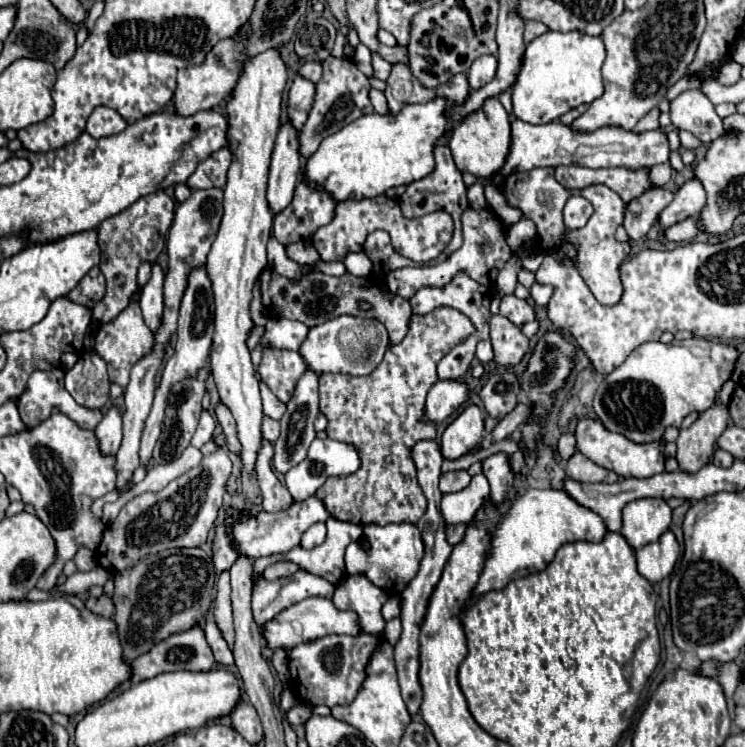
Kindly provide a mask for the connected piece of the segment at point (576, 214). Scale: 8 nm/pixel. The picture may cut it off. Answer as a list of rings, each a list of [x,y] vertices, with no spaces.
[[[573,195],[567,199],[565,209],[563,209],[563,221],[565,221],[565,227],[569,231],[581,229],[589,221],[591,215],[593,215],[593,207],[585,197]]]

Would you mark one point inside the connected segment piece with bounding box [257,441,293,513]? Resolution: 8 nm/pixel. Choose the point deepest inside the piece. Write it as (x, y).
(276, 498)

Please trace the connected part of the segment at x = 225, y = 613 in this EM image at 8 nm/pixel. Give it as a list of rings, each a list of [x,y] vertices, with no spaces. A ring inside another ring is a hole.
[[[223,573],[217,583],[217,599],[215,599],[215,621],[223,631],[223,637],[233,647],[233,613],[231,613],[231,583],[229,573]]]

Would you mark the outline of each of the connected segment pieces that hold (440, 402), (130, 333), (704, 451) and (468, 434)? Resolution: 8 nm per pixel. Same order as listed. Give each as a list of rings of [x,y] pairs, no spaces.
[[[437,381],[433,389],[429,389],[429,397],[425,403],[425,419],[441,423],[465,401],[469,401],[469,385],[465,381]]]
[[[131,303],[123,313],[121,317],[117,317],[117,321],[111,321],[109,325],[101,325],[99,331],[97,331],[97,337],[95,337],[95,351],[107,361],[107,367],[109,367],[109,379],[117,385],[121,385],[123,389],[127,387],[129,383],[129,373],[131,373],[131,367],[145,355],[149,353],[153,345],[153,333],[151,329],[145,325],[143,317],[141,317],[141,309],[137,303]]]
[[[713,405],[703,411],[699,419],[689,427],[681,429],[677,437],[677,461],[685,473],[697,473],[709,463],[715,443],[729,423],[729,411],[725,405]]]
[[[467,405],[465,411],[441,435],[441,453],[445,459],[459,459],[471,449],[477,449],[485,433],[483,411],[477,405]]]

